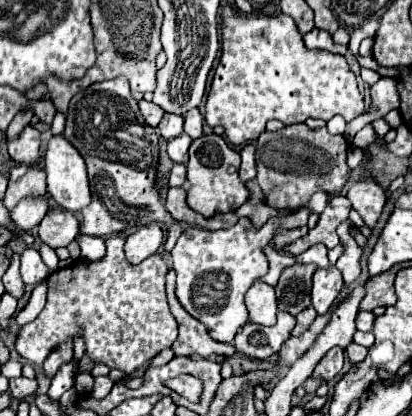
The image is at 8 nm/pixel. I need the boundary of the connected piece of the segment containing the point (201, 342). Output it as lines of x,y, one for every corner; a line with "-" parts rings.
170,270
168,276
166,276
168,304
170,304
172,316
176,318
178,326
180,326
180,334
178,334
176,342
172,344
174,352
176,352
178,356
198,354
198,356
204,356
204,358
208,358
210,354
220,354
220,356
226,356
226,358
234,356
234,354
236,354
234,346
222,344
222,342
212,342
208,330
202,328
202,326
198,324
198,320
190,318
190,316
184,312
184,308
180,306
180,302
178,302
176,294
174,294
174,278
176,278
176,274
174,274
174,270

